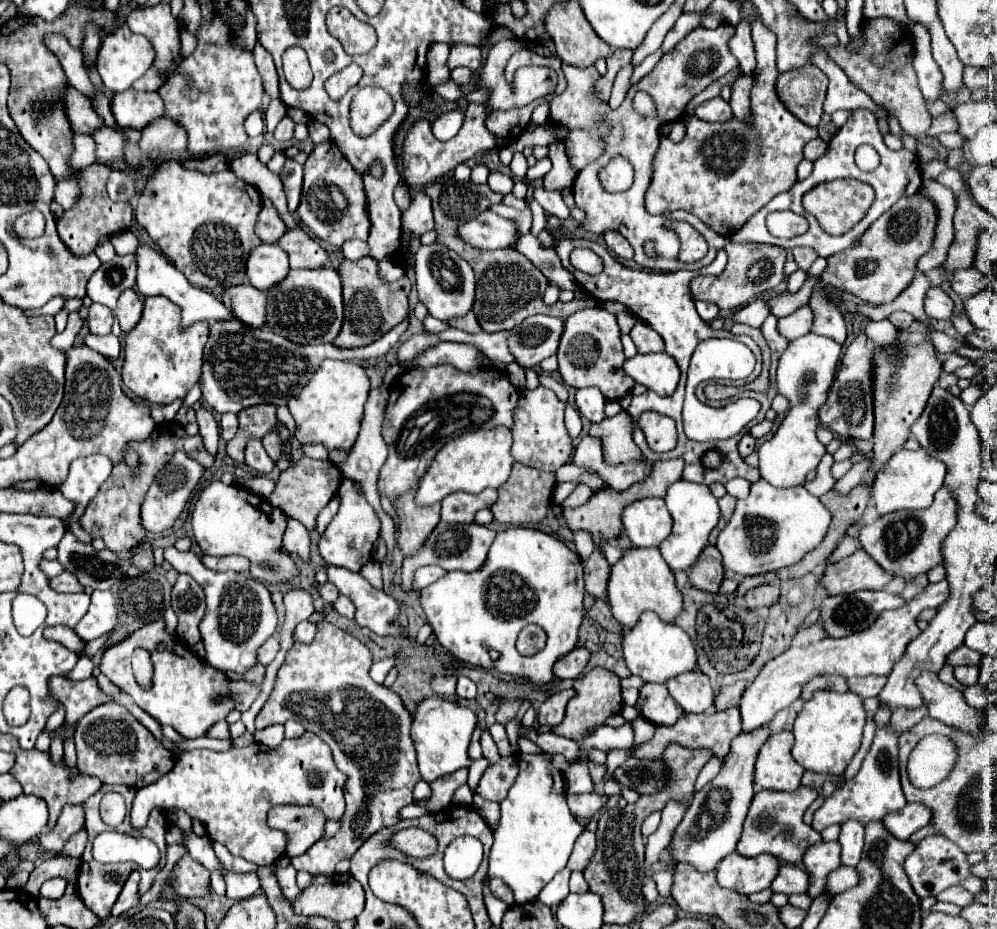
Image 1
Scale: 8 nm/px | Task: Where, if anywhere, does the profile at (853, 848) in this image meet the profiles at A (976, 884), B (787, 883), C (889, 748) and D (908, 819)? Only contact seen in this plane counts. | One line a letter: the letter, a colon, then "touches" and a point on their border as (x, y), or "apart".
A: apart
B: apart
C: touches (853, 819)
D: apart

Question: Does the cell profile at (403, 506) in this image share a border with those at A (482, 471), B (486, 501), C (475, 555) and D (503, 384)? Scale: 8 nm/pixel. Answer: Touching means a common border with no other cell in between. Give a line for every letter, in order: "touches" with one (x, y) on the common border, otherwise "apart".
A: touches (419, 505)
B: touches (439, 512)
C: touches (425, 543)
D: touches (404, 493)

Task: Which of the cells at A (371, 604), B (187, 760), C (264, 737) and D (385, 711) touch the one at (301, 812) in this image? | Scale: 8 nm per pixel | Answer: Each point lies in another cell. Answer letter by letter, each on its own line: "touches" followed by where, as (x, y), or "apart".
A: apart
B: touches (290, 804)
C: apart
D: touches (307, 849)

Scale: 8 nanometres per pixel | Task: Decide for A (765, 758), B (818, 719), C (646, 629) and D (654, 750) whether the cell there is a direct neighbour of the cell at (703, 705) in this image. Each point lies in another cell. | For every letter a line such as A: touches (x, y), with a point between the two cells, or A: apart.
A: apart
B: apart
C: touches (678, 674)
D: touches (700, 712)

